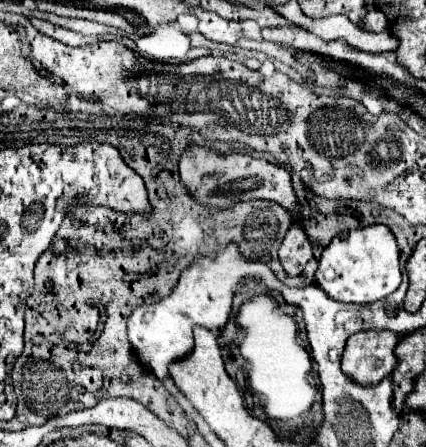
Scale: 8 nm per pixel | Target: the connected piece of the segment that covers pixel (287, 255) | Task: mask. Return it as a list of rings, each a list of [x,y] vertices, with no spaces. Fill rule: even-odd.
[[[293,225],[291,233],[285,235],[285,239],[281,243],[281,249],[279,249],[279,261],[285,269],[285,273],[289,277],[301,275],[301,271],[305,269],[305,265],[311,257],[313,257],[311,243],[307,241],[303,229],[299,225]]]

